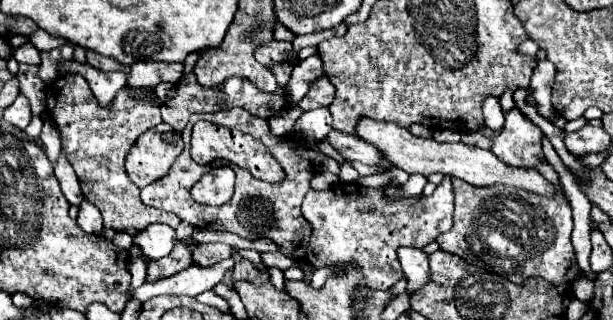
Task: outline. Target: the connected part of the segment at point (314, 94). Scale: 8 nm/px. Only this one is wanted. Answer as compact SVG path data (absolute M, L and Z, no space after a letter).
M319 76L309 92L305 94L305 98L297 104L303 110L313 110L313 108L321 108L321 106L329 106L333 102L333 86L329 84L329 80L325 80L325 76Z

